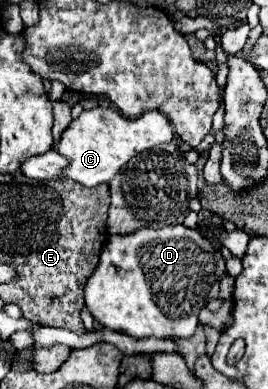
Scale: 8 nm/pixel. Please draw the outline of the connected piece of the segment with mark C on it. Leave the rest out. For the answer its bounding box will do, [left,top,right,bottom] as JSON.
[53,108,175,186]

